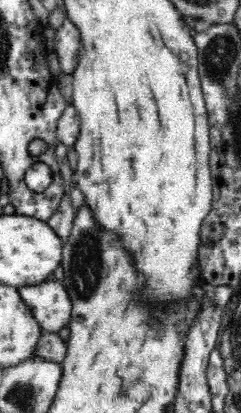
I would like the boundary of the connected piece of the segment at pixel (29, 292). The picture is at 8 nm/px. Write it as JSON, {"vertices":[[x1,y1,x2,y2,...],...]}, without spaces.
{"vertices":[[50,279,40,285,18,288,41,333,58,334,72,321,72,300,62,282]]}

